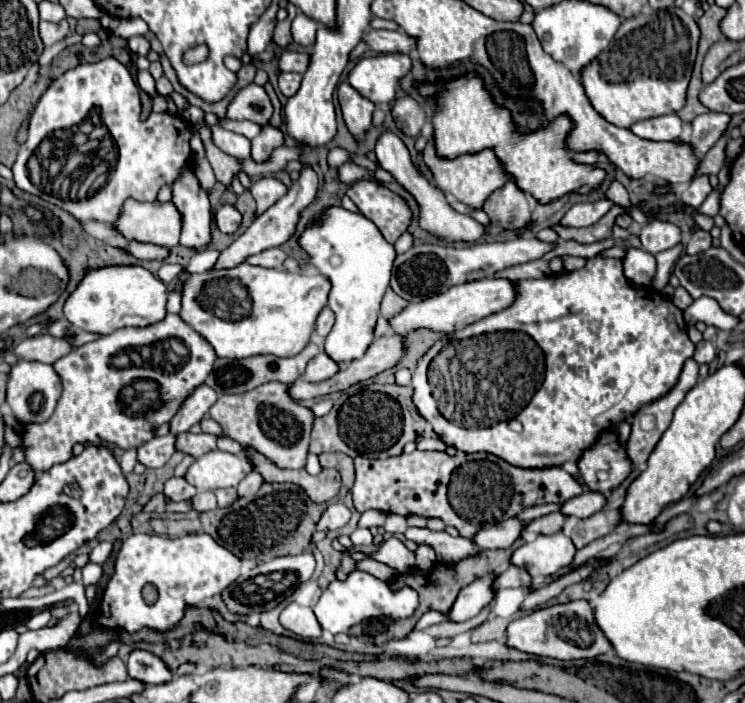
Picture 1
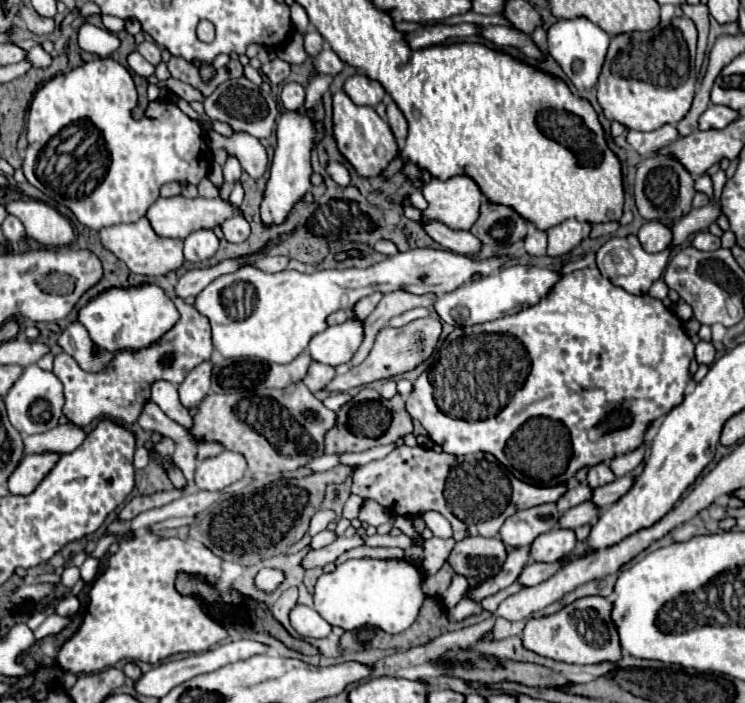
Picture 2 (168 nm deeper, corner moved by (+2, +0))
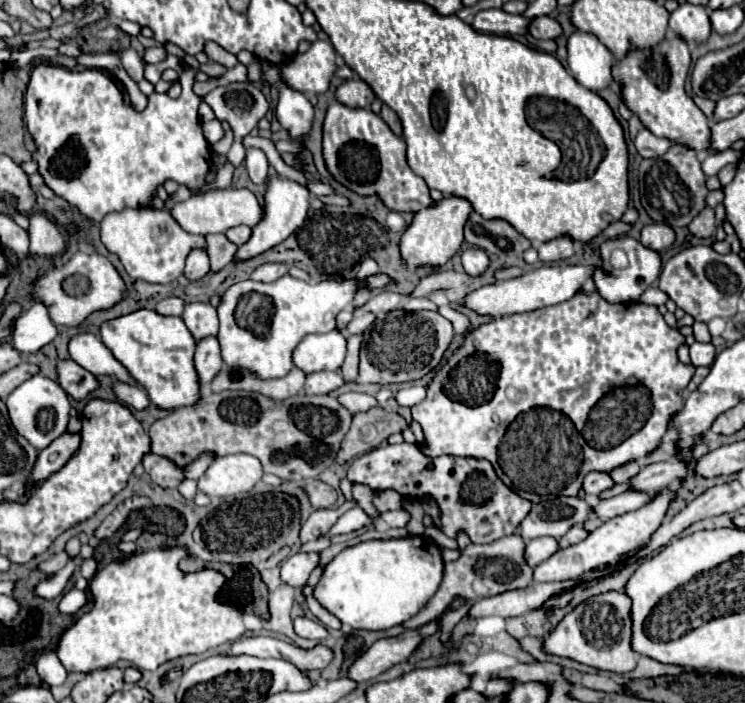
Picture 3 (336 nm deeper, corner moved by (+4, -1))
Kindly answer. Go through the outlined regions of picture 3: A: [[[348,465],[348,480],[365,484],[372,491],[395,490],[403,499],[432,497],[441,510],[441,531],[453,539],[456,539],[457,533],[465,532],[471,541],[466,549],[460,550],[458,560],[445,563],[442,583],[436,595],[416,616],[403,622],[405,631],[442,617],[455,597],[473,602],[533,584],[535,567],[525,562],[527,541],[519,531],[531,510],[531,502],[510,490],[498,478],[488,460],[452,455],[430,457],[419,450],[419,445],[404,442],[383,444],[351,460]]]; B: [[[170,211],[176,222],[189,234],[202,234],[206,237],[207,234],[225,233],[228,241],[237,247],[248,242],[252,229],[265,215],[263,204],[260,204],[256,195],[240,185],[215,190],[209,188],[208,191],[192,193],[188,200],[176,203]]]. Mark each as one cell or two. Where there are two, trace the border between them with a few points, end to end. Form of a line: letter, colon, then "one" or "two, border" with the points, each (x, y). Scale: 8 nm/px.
A: two, border (518, 531), (494, 541), (471, 543)
B: two, border (251, 229), (247, 225), (241, 224), (233, 225), (224, 232)

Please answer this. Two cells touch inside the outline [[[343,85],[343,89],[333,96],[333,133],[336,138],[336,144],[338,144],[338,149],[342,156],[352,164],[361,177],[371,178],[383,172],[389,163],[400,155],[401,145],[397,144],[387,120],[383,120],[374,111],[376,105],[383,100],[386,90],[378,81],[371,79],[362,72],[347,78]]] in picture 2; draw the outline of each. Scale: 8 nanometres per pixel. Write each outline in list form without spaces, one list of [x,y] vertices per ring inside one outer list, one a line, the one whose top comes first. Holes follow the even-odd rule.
[[[362,72],[347,78],[343,85],[343,91],[356,105],[375,108],[386,94],[386,90],[378,81]]]
[[[343,89],[333,96],[333,133],[336,144],[342,156],[365,178],[380,174],[400,155],[401,145],[397,144],[387,120],[383,120],[374,110],[373,107],[353,103]]]

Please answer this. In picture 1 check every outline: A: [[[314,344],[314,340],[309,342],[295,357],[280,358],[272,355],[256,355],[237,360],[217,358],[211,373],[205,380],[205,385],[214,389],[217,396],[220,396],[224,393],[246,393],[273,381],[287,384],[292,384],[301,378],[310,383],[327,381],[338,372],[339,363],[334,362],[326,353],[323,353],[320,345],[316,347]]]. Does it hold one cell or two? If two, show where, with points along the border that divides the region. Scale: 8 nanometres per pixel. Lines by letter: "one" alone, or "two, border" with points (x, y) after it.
A: two, border (322, 351), (318, 352), (307, 363), (303, 377)

